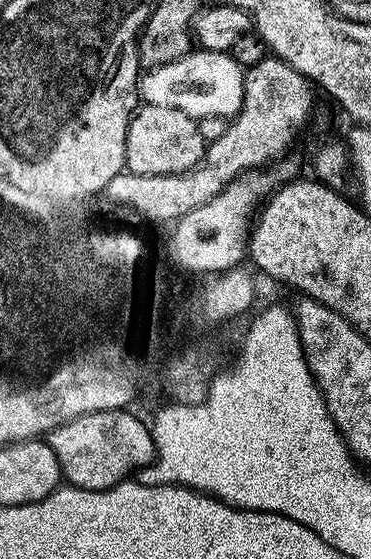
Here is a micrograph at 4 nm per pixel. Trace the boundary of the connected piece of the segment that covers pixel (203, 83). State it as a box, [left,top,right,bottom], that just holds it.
[139,49,244,121]

